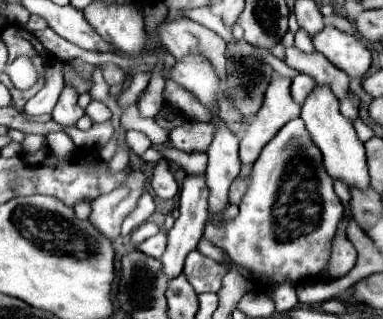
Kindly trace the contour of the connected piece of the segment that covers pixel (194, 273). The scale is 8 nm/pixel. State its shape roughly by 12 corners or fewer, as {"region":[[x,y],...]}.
{"region":[[193,249],[185,277],[197,293],[221,291],[225,265]]}

